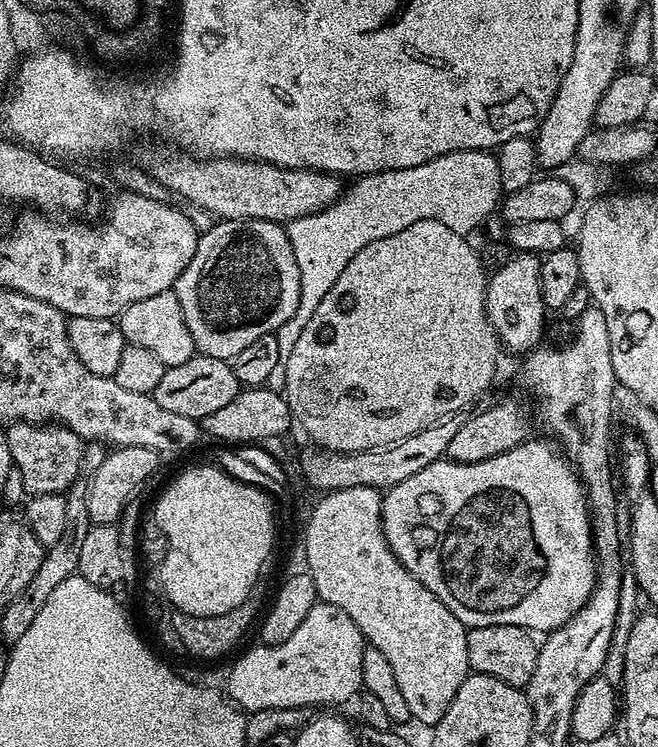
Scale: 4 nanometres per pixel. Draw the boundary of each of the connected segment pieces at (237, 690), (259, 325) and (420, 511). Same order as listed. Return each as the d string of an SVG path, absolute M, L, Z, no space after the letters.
M318 602L302 618L298 630L281 644L257 643L249 652L241 651L228 672L226 695L245 713L261 712L271 708L303 708L311 710L315 704L344 704L362 688L362 654L366 647L364 635L354 626L354 618L338 606Z
M220 220L213 228L203 229L198 250L190 258L190 266L182 270L174 291L178 302L182 302L182 314L197 353L229 362L235 360L250 342L262 338L262 334L278 331L282 322L298 310L298 262L294 262L285 225L275 220Z
M529 438L517 448L506 450L494 458L486 458L482 462L459 464L447 458L435 460L426 470L418 470L418 474L410 474L406 482L398 482L387 489L382 496L382 515L384 517L384 537L390 550L434 594L448 607L450 614L458 618L468 628L478 626L494 626L495 624L513 624L526 628L533 634L547 634L555 628L561 628L569 618L590 598L596 587L596 569L598 561L592 543L592 521L588 510L588 497L584 491L580 477L575 468L562 455L561 449L547 439L535 440Z

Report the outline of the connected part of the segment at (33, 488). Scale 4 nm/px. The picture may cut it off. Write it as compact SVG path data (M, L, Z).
M27 422L7 425L10 458L14 467L22 470L29 497L42 494L64 494L81 479L84 467L85 441L63 426L37 426Z

